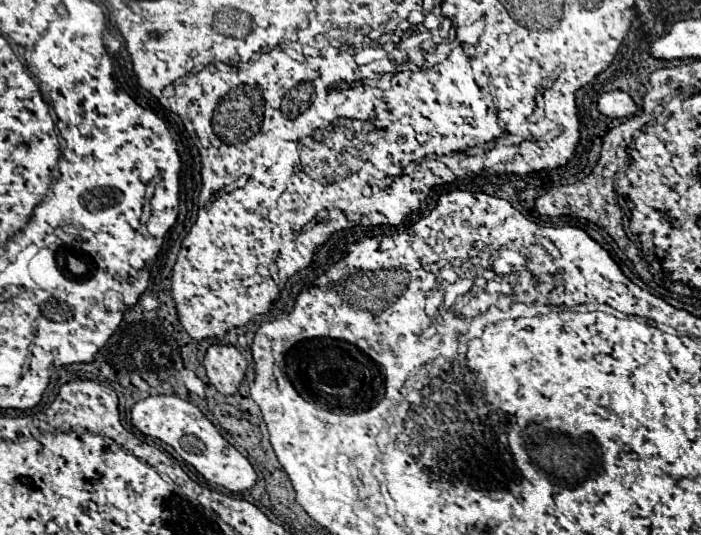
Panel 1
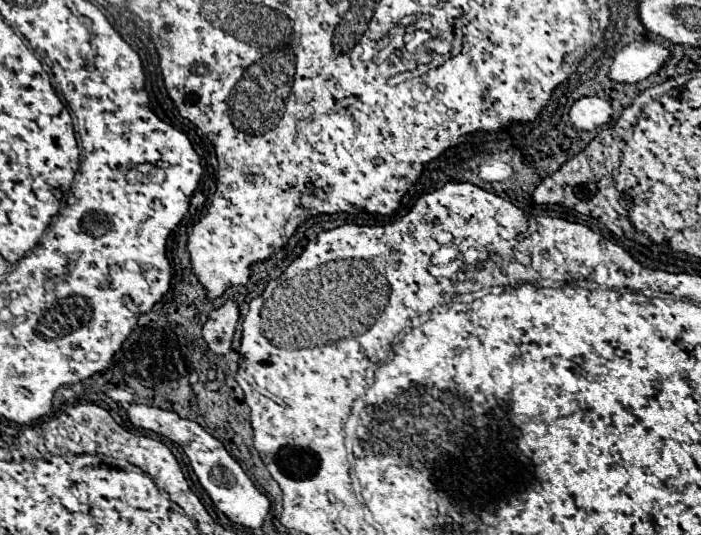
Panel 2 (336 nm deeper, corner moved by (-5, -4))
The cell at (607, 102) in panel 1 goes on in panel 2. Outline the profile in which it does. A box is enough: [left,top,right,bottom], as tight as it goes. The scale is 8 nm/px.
[569,98,611,130]

